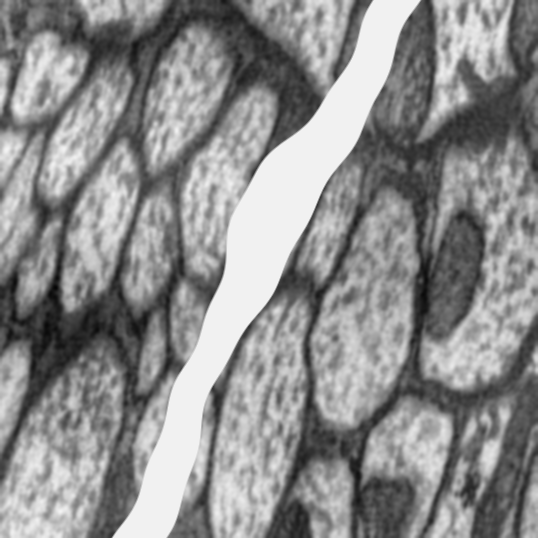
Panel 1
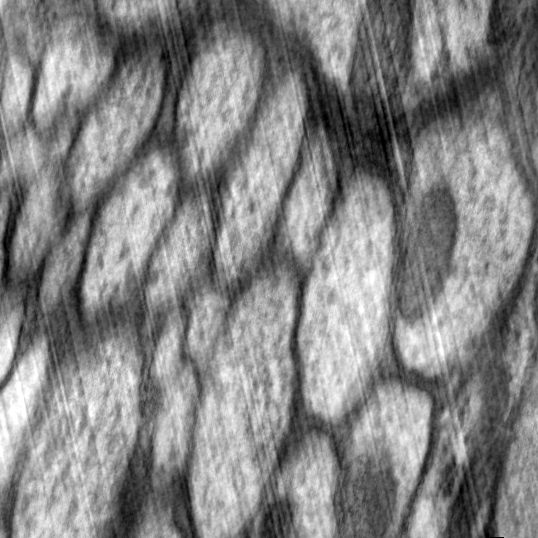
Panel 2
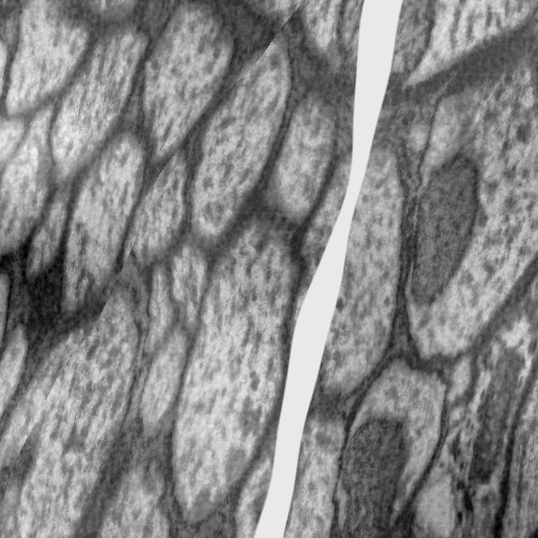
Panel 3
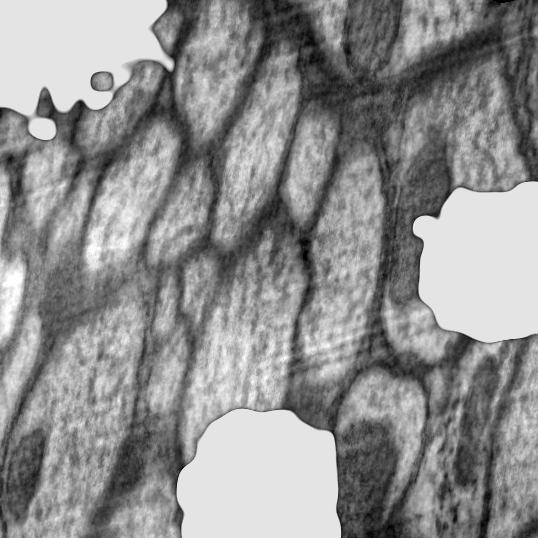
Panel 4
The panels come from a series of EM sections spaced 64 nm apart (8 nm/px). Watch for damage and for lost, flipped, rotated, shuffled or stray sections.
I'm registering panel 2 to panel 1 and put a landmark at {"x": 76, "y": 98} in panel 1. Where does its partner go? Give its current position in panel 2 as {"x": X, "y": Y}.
{"x": 100, "y": 110}

